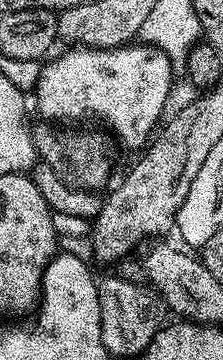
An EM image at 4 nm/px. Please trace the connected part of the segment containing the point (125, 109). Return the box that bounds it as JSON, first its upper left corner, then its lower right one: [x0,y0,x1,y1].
[38,44,174,152]

